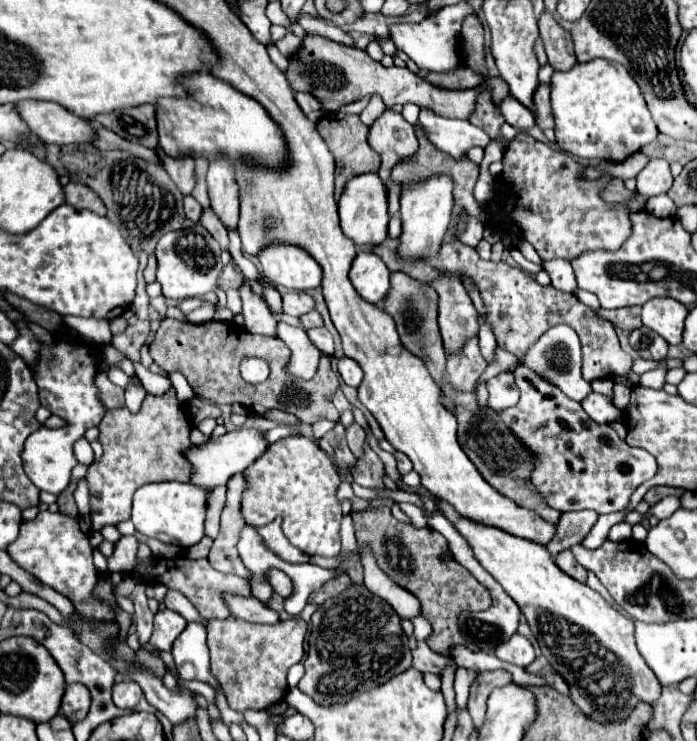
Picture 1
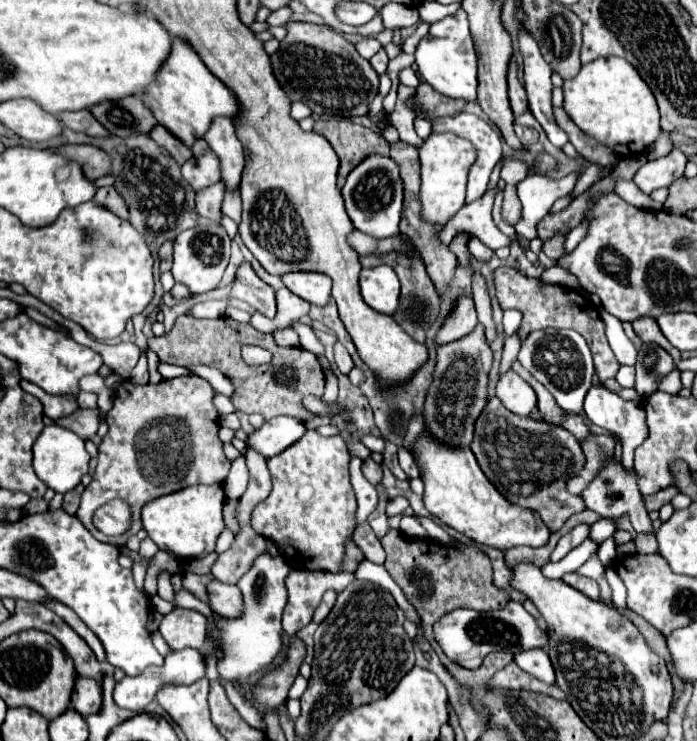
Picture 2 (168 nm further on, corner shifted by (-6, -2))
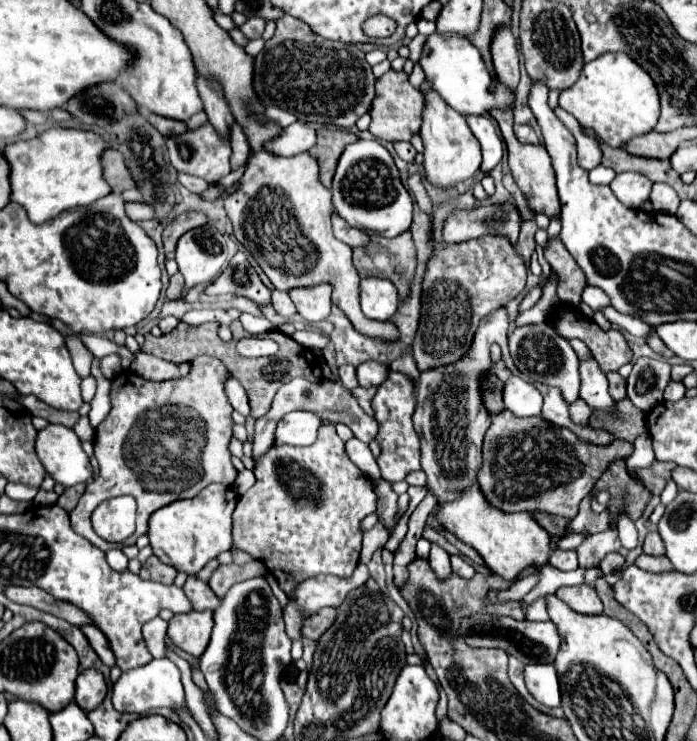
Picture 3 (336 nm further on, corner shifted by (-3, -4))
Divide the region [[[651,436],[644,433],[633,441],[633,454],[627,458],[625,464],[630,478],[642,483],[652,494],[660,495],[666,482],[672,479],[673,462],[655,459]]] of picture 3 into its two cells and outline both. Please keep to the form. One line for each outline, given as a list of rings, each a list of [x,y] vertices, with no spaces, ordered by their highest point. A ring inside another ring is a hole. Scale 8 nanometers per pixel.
[[[648,433],[639,435],[632,443],[634,445],[633,454],[625,461],[630,478],[637,483],[640,483],[640,479],[637,477],[637,469],[651,466],[656,460],[650,437]]]
[[[655,460],[651,466],[638,468],[637,477],[649,492],[660,495],[665,488],[666,482],[672,479],[675,467],[676,464],[673,462]]]

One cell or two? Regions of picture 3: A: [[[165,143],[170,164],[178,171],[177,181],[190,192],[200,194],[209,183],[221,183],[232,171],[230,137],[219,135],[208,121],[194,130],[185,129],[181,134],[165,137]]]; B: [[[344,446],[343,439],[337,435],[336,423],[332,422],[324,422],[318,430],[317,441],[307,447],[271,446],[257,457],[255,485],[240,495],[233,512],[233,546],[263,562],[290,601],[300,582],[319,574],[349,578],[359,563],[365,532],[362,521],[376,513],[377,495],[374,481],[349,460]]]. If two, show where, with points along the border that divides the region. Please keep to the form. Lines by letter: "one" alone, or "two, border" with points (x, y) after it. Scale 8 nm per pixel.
A: two, border (178, 172), (191, 173), (201, 177), (208, 183)
B: one

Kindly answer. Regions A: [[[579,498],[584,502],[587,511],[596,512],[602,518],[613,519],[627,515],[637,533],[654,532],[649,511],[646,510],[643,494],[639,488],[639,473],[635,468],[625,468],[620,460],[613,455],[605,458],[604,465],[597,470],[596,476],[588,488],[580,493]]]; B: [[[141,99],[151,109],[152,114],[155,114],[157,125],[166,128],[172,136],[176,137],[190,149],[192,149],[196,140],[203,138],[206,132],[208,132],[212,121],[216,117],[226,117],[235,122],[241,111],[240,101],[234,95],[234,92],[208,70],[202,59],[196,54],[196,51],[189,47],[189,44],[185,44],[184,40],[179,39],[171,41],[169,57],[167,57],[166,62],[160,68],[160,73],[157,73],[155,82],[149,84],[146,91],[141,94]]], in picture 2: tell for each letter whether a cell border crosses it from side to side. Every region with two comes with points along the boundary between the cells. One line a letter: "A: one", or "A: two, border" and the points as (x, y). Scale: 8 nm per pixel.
A: one
B: one

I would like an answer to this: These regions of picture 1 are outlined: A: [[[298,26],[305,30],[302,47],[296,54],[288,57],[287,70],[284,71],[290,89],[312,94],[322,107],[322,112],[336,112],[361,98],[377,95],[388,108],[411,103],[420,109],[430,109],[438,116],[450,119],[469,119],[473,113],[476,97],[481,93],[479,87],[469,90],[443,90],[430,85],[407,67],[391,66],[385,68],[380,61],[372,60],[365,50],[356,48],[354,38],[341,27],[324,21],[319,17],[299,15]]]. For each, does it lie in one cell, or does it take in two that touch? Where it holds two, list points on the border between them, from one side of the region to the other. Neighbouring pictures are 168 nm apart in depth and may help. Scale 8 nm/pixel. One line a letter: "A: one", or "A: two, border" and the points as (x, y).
A: two, border (305, 33), (315, 32), (354, 47)

